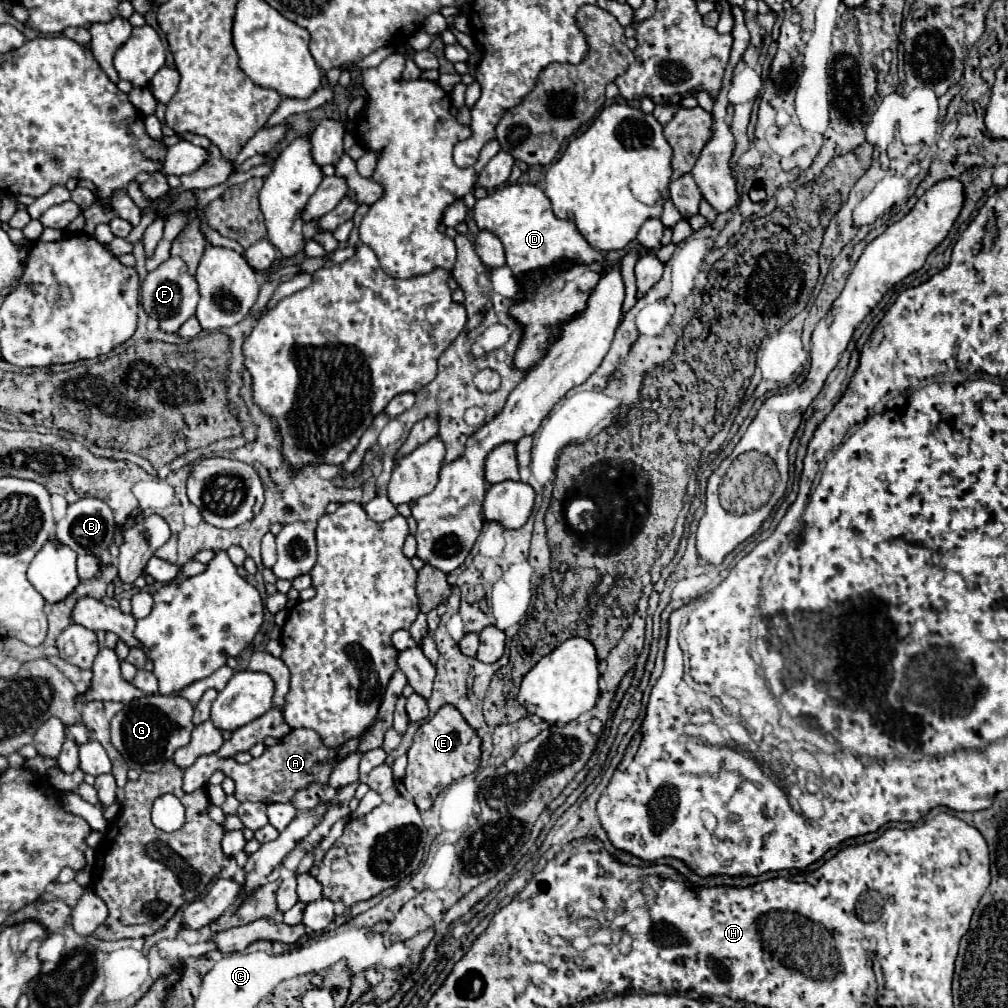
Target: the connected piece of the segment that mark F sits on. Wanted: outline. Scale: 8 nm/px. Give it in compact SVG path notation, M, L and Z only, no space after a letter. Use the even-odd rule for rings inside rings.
M169 258L163 262L159 268L147 274L143 286L141 286L141 304L145 312L159 322L159 328L175 334L185 320L189 320L195 314L199 302L199 292L197 292L197 282L195 278L187 272L187 266L181 258Z

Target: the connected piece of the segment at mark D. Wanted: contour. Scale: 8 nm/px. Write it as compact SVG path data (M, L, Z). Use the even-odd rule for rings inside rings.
M513 184L513 186L505 186L501 190L495 190L489 196L477 200L473 214L475 214L475 222L481 230L491 230L499 236L499 240L505 246L507 264L513 270L513 274L519 278L521 290L525 292L525 298L517 300L515 306L511 306L509 314L523 326L523 340L515 354L515 366L519 370L529 370L535 366L535 362L539 358L545 356L545 346L549 344L549 340L553 340L559 334L561 322L573 318L577 312L581 312L585 308L585 302L587 302L593 286L597 284L597 280L603 274L605 258L601 256L601 252L597 252L595 248L589 246L589 242L577 232L577 228L571 220L555 218L549 198L545 196L543 190L539 190L533 184Z

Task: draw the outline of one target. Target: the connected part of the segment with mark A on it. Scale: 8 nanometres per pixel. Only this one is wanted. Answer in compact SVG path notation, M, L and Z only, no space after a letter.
M293 728L275 746L267 746L259 758L253 758L247 764L239 764L233 758L223 758L219 754L201 756L193 766L185 768L183 790L193 792L197 788L207 786L207 780L211 778L211 774L221 770L227 778L235 782L235 796L239 802L263 802L263 804L285 802L287 804L301 788L307 788L311 784L323 784L325 788L329 786L329 776L333 768L339 764L337 752L339 748L325 746L321 736L315 730Z

